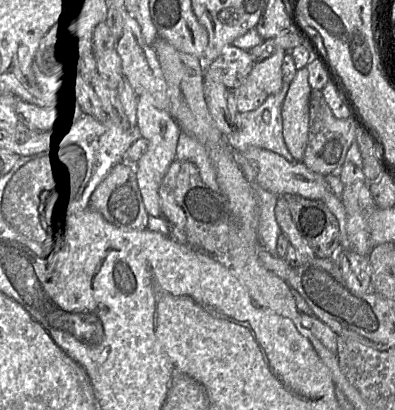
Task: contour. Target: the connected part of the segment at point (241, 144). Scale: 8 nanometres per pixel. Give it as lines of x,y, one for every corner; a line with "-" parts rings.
283,83
280,92
268,95
260,107
234,117
235,129
224,137
232,151
258,148
276,153
289,162
298,162
289,152
283,138
281,108
289,85

